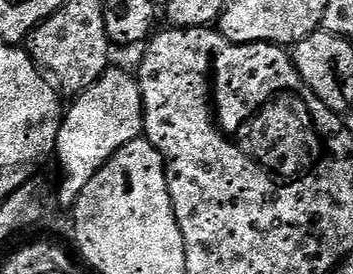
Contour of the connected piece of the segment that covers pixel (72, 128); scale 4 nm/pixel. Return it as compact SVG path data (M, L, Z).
M108 68L91 86L66 106L63 125L57 135L54 160L59 160L63 178L59 181L59 201L67 207L74 206L81 191L89 187L89 179L129 143L140 140L143 132L143 100L138 80L123 69Z

